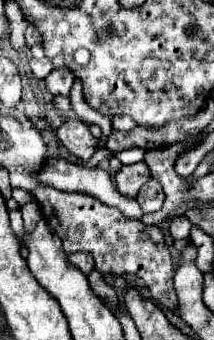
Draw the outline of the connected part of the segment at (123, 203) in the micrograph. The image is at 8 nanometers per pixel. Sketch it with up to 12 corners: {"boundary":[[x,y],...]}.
{"boundary":[[49,157],[37,181],[59,191],[87,193],[125,217],[141,219],[135,199],[117,193],[101,167]]}

